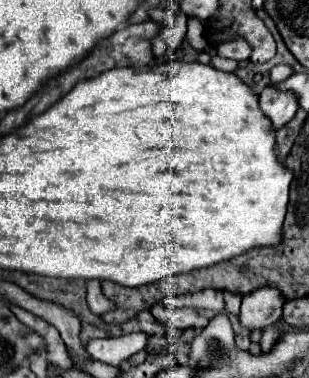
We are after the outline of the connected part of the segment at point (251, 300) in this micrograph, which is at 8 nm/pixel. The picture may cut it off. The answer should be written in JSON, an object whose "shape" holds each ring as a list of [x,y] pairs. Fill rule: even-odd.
{"shape":[[[263,288],[243,296],[241,316],[239,316],[241,326],[247,330],[255,330],[255,328],[263,330],[275,324],[281,318],[283,304],[285,300],[281,298],[279,290],[273,290],[273,288]]]}

